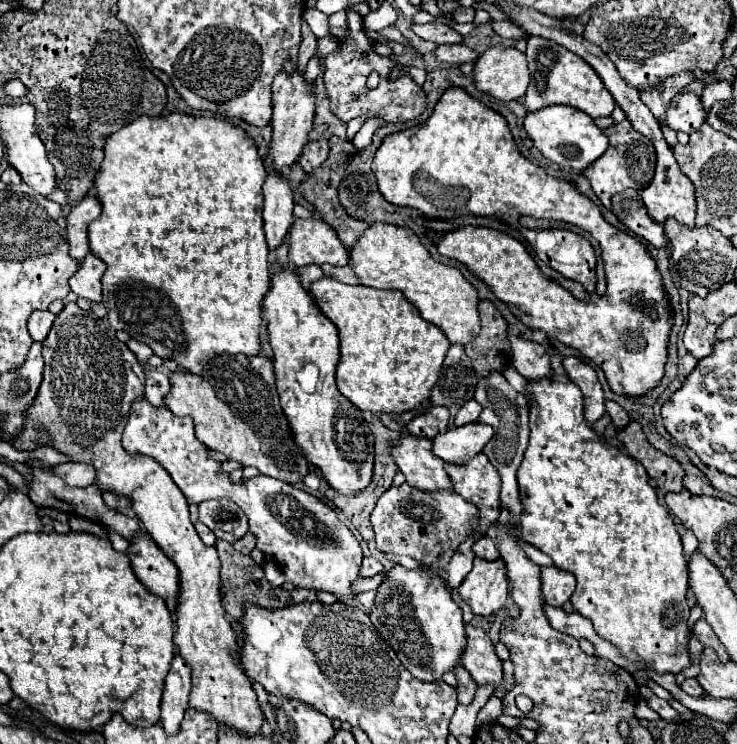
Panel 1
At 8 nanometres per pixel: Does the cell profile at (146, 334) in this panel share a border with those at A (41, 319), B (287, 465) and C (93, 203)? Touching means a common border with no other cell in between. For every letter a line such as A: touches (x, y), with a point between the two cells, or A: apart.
A: apart
B: touches (212, 360)
C: touches (93, 220)

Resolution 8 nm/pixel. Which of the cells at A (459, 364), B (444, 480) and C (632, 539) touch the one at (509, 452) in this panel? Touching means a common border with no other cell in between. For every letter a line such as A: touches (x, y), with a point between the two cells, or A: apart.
A: touches (475, 388)
B: apart
C: touches (519, 466)

